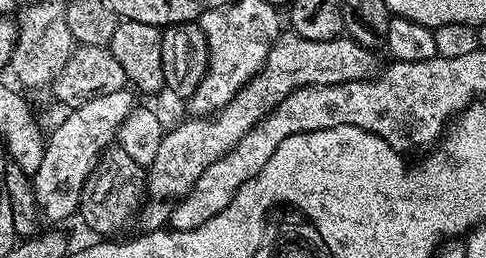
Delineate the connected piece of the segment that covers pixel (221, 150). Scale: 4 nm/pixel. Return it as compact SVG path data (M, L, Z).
M291 30L281 31L278 39L272 44L270 54L266 54L266 62L258 70L258 74L254 78L250 78L250 82L246 82L246 86L242 86L242 90L238 90L238 94L234 94L234 98L229 104L222 106L210 116L192 116L187 118L188 120L182 121L177 128L169 127L165 131L162 142L158 142L158 154L154 154L154 162L147 165L146 168L146 195L139 212L134 217L135 223L137 225L140 223L139 231L141 233L161 231L171 221L174 206L178 206L178 202L182 202L182 198L186 198L186 194L190 194L190 190L194 190L198 178L202 178L202 174L206 172L206 166L212 166L218 158L226 155L231 148L235 148L237 142L259 120L266 118L266 114L270 114L270 110L274 110L274 106L278 106L278 102L282 102L282 98L286 98L294 90L306 86L328 86L342 82L373 79L382 68L382 64L376 61L376 56L377 53L373 49L354 42L352 37L347 34L335 36L333 40L326 42L310 42L310 38L302 38Z

